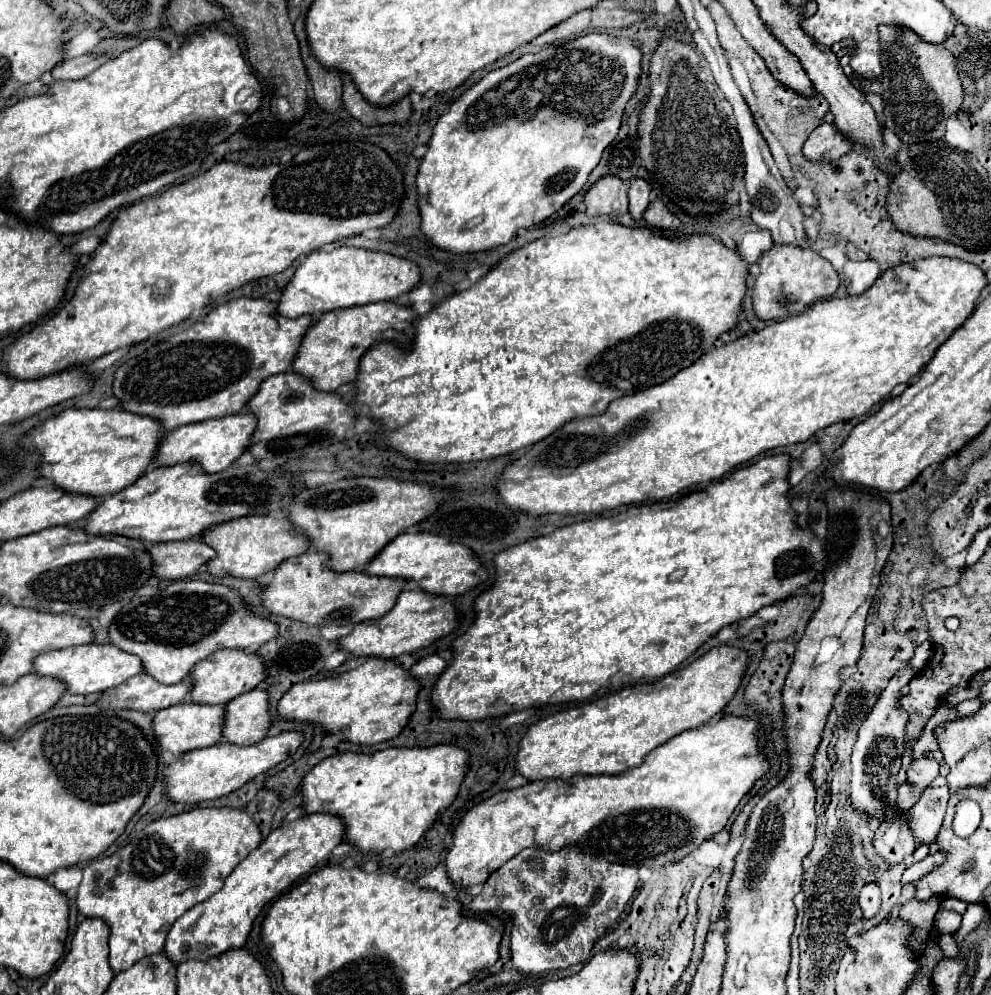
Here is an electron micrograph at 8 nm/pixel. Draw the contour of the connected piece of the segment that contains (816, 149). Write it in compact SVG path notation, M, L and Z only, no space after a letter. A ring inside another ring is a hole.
M820 124L806 140L802 152L808 160L834 160L854 148L852 140L838 132L834 124Z

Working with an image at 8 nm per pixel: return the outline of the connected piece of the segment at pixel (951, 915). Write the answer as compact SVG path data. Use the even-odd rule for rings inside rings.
M938 910L934 926L940 930L940 934L954 934L954 930L960 928L960 914L950 910Z

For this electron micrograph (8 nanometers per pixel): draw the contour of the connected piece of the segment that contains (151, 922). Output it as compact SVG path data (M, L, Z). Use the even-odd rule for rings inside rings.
M194 808L190 812L182 812L168 818L158 818L150 822L136 840L130 840L124 848L116 850L108 858L92 860L84 868L84 878L78 888L76 904L78 910L84 916L90 918L104 918L108 926L112 928L110 934L110 966L114 972L122 972L136 964L140 958L162 952L166 936L172 928L172 922L176 922L186 910L192 906L208 900L214 896L222 886L226 876L262 842L262 834L254 818L246 810L238 808ZM152 848L164 848L160 850L162 860L152 852Z

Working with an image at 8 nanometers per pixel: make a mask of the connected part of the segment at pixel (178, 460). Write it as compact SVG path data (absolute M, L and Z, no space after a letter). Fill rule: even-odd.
M238 412L230 414L224 418L212 418L212 420L202 420L196 424L186 424L180 426L178 430L170 432L160 448L156 462L158 464L182 464L182 462L200 462L206 472L222 472L230 464L238 460L238 456L248 448L250 438L256 430L256 416L250 412Z

